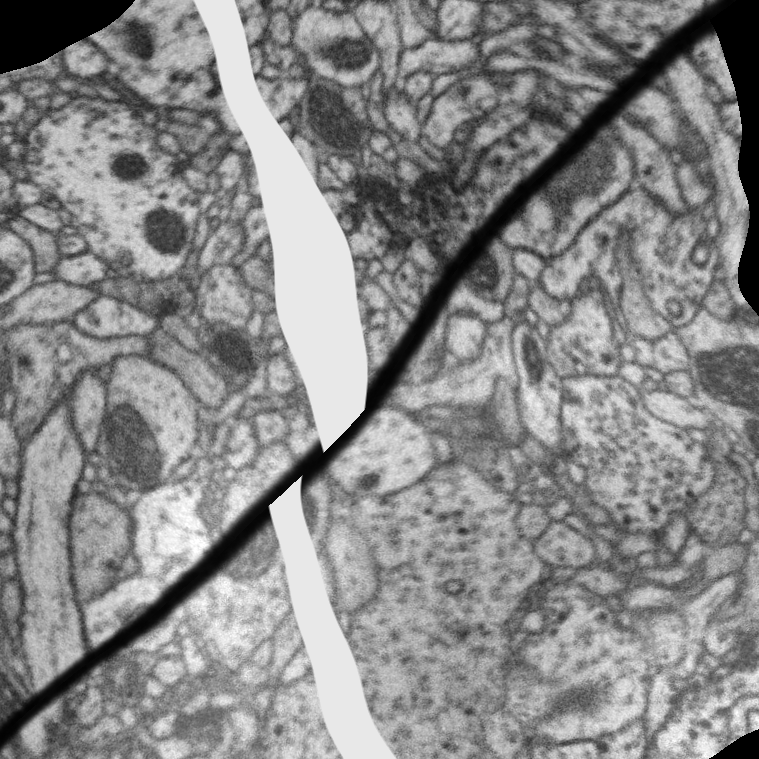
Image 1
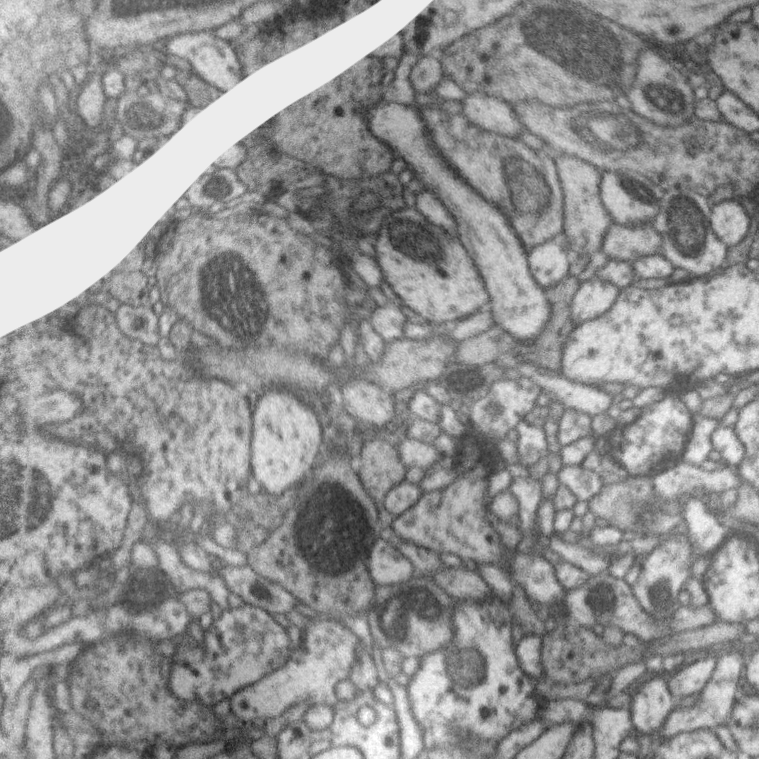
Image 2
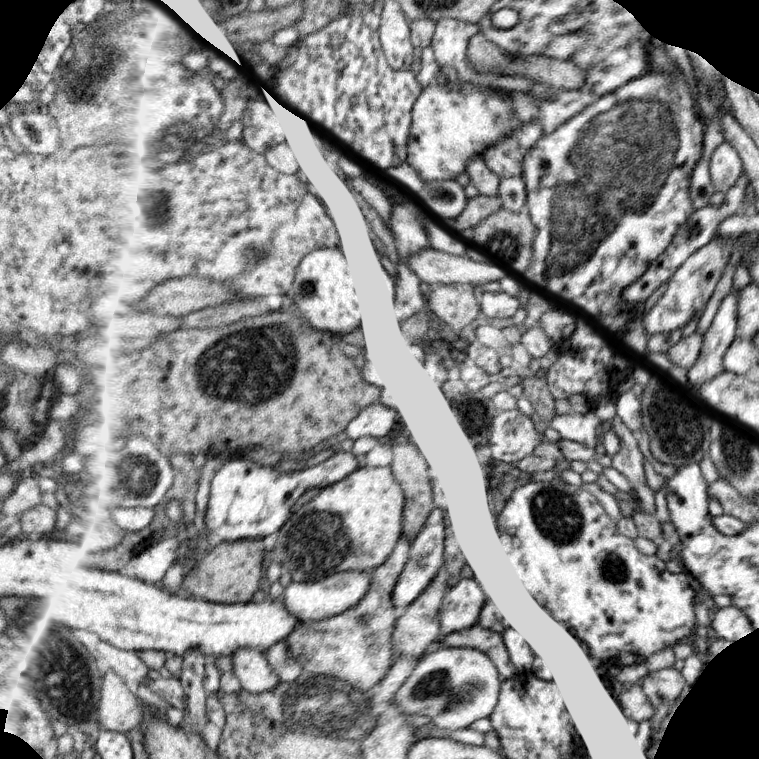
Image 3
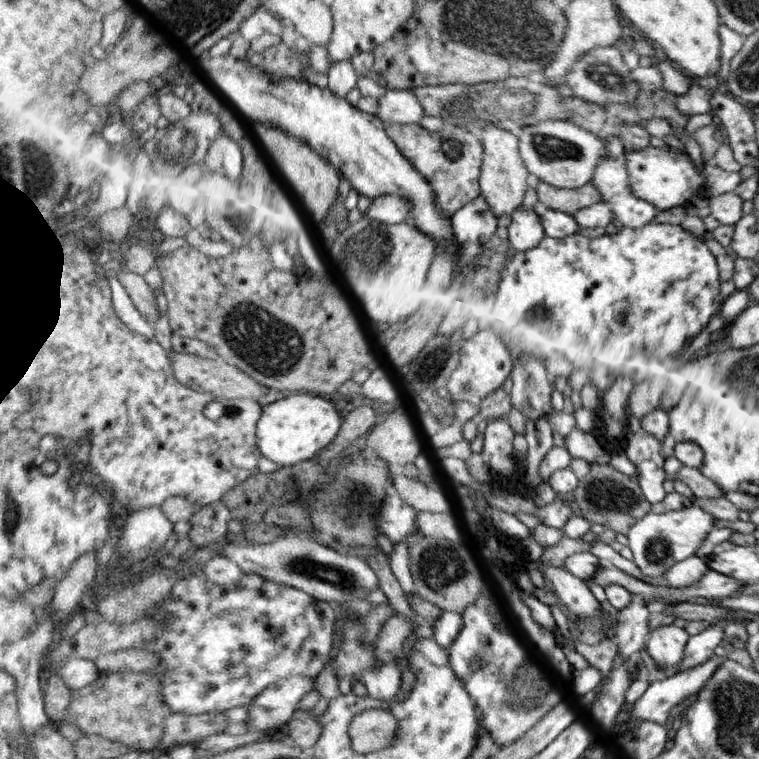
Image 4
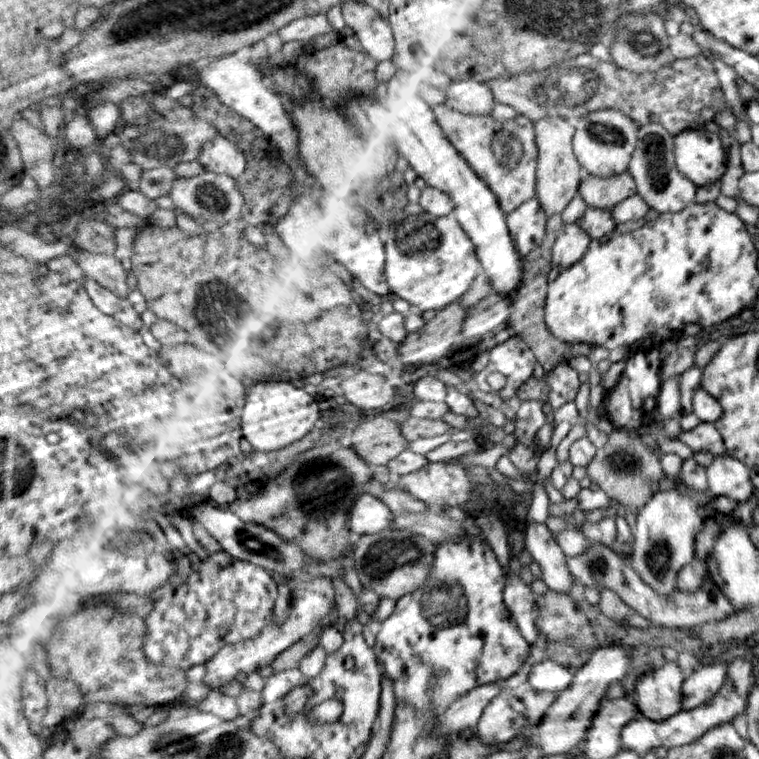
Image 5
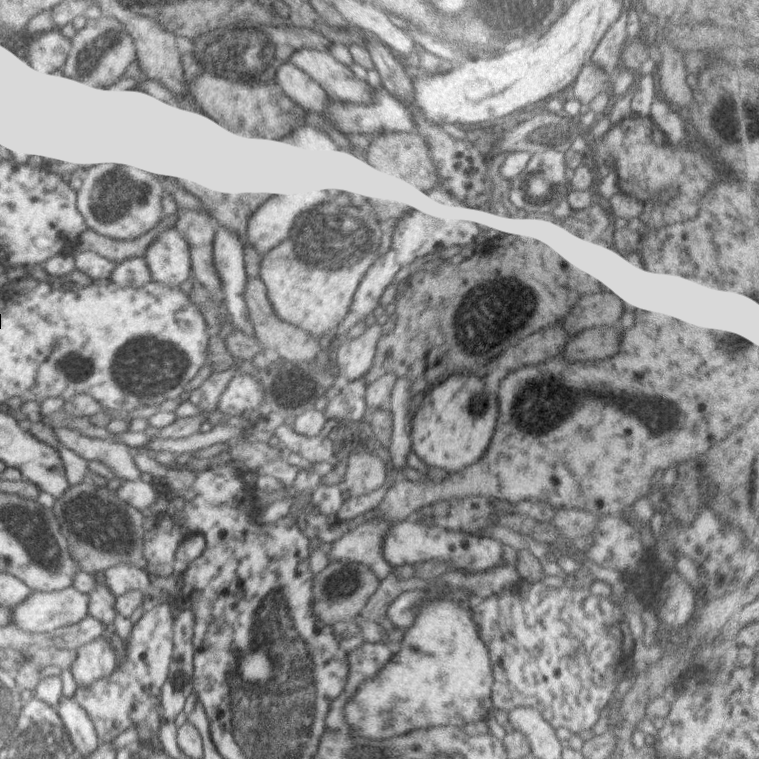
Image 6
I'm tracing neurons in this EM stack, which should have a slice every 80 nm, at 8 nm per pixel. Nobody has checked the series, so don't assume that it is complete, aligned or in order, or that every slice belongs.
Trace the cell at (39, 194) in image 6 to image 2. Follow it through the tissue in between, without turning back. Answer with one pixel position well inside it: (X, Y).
(728, 220)

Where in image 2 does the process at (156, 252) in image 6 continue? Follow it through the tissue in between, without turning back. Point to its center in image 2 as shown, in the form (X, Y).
(596, 297)

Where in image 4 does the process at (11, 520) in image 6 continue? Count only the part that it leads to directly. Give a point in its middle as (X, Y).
(667, 537)

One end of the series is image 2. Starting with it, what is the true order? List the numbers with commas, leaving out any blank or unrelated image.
2, 5, 4, 1, 3, 6

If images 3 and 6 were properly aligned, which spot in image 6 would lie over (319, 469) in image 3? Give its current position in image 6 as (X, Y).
(386, 281)

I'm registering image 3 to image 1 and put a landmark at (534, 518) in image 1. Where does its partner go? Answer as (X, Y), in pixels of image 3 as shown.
(285, 156)

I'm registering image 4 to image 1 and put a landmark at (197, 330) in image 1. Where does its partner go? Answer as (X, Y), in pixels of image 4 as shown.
(464, 328)

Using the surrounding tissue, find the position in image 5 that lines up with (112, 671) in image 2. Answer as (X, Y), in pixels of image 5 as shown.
(92, 628)

